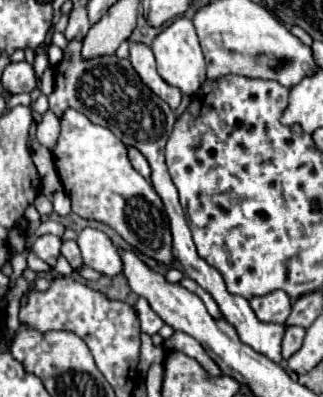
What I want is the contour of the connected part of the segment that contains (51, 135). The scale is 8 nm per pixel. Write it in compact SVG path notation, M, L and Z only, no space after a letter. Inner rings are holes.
M46 110L42 114L42 122L38 124L38 142L42 146L46 146L48 150L54 148L56 138L60 134L60 124L58 124L58 116L52 110Z

